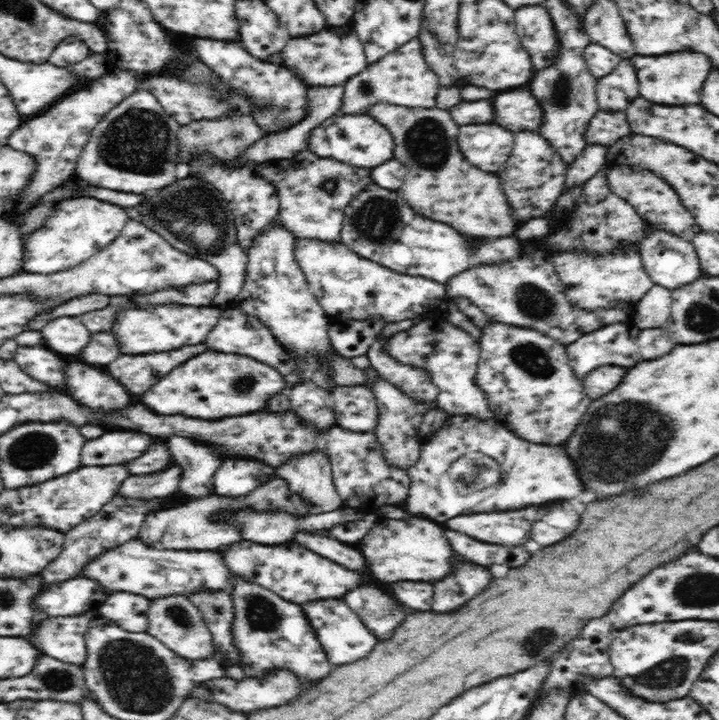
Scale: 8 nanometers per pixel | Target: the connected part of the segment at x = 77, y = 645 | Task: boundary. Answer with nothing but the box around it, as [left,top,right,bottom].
[29,611,100,668]

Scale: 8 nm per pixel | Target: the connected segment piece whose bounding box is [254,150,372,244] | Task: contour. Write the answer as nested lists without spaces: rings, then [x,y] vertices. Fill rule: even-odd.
[[[308,150],[299,152],[289,159],[258,163],[254,173],[274,184],[278,190],[278,220],[297,239],[318,239],[327,243],[340,243],[341,231],[346,218],[345,209],[358,192],[370,182],[370,170],[352,168],[338,160],[320,158]],[[336,180],[334,190],[324,190],[324,182]]]

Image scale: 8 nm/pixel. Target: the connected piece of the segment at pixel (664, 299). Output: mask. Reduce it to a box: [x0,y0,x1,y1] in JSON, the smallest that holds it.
[634,286,672,328]

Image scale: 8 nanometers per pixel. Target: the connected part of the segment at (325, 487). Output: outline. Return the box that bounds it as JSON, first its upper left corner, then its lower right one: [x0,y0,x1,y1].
[276,451,343,514]

